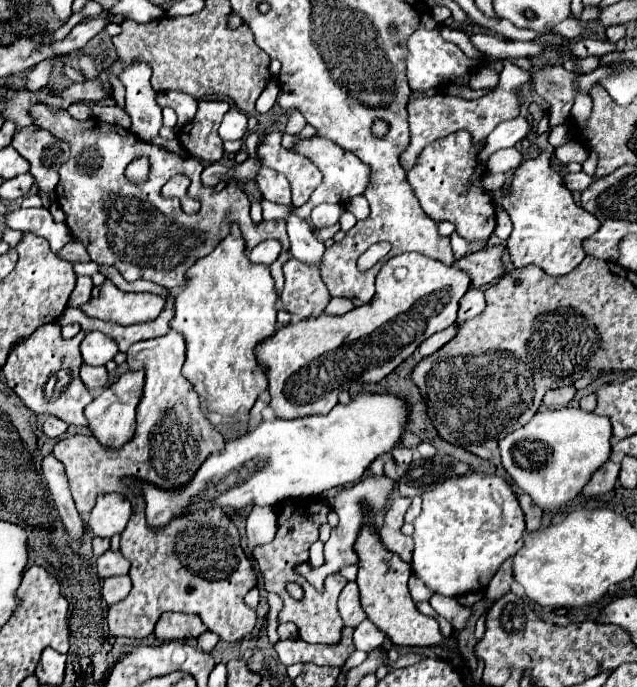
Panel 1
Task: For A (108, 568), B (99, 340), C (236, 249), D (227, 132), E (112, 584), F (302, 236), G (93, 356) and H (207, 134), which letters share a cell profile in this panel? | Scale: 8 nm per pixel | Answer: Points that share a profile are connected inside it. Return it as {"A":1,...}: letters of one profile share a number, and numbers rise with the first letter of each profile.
{"A":1,"B":2,"C":3,"D":4,"E":5,"F":6,"G":2,"H":7}

